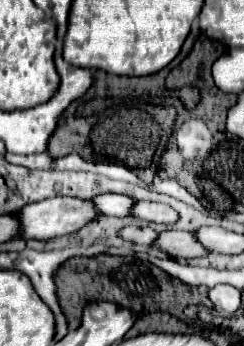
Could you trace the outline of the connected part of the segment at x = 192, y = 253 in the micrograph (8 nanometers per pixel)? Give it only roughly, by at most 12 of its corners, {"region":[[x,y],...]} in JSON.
{"region":[[161,231],[151,247],[171,257],[209,253],[189,231]]}

